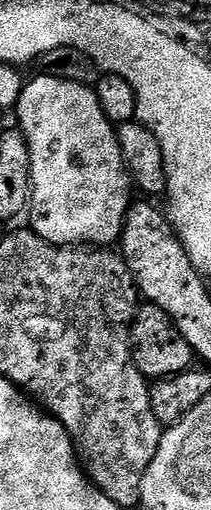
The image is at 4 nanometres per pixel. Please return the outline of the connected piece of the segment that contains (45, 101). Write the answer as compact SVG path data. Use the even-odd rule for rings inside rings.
M35 74L27 82L17 106L17 126L28 141L32 157L30 182L29 226L36 234L60 247L77 248L79 245L97 245L106 249L122 238L122 226L132 204L132 178L122 160L118 132L104 109L100 109L98 92L72 81Z

